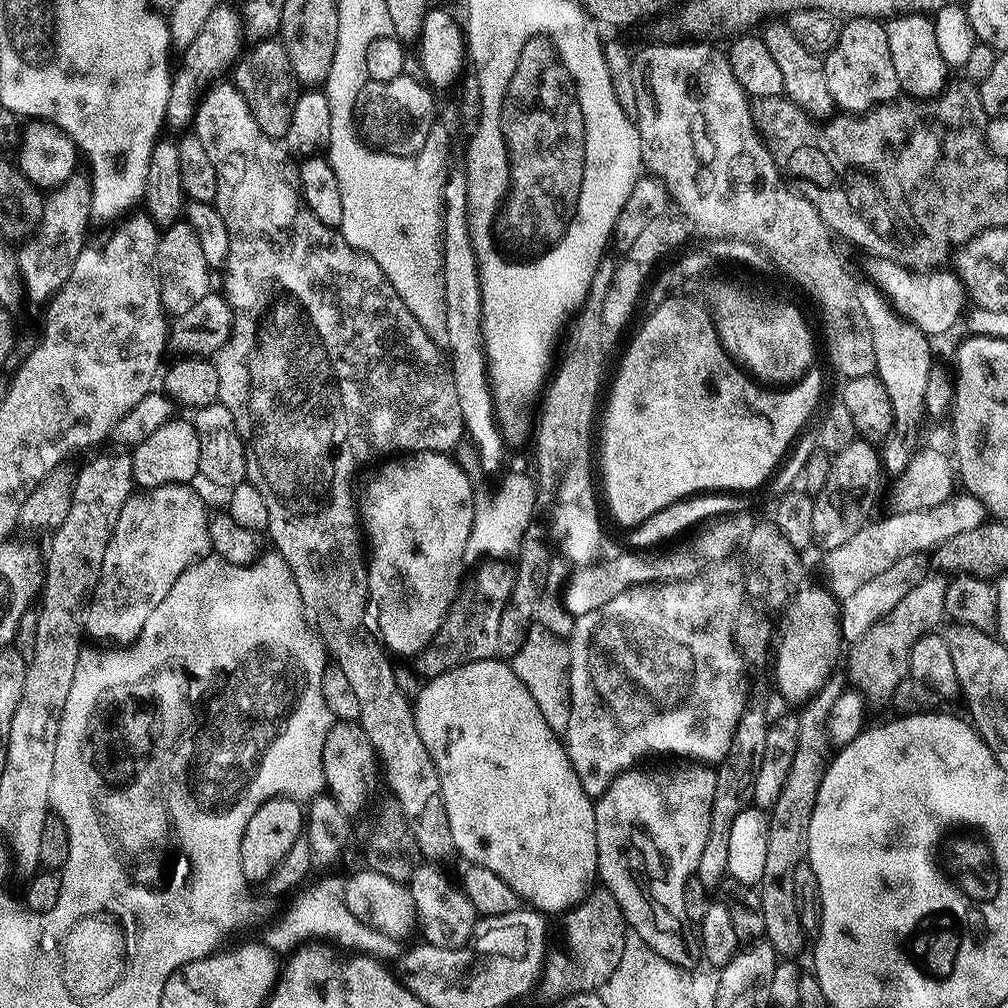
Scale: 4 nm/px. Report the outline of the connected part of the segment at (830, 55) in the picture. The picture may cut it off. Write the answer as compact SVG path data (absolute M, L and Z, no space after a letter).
M857 16L849 19L841 27L838 42L823 57L826 86L830 86L833 105L844 114L863 114L871 108L884 104L884 47L886 42L886 27L879 19L871 16Z

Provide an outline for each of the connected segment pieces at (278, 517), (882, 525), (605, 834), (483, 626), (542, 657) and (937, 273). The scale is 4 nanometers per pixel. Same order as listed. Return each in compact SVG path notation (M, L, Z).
M225 82L225 84L213 83L207 89L208 93L199 97L196 114L192 118L190 125L191 131L198 138L198 142L202 142L202 146L206 149L207 156L210 157L210 162L214 162L214 170L216 171L216 199L214 201L218 214L221 215L222 222L226 226L226 234L230 238L230 250L228 257L222 269L224 275L224 288L222 287L222 295L227 300L228 305L232 307L232 333L228 335L228 341L220 347L219 352L215 353L214 363L218 370L218 400L226 406L226 410L230 410L230 414L234 414L234 426L238 430L238 434L244 443L244 453L246 454L246 480L247 483L253 484L258 490L258 494L262 494L263 500L266 502L266 511L270 514L270 522L268 523L268 530L266 533L267 539L272 539L271 547L279 552L281 558L286 562L286 566L290 566L290 570L294 574L294 582L300 591L300 597L305 602L305 605L310 606L310 616L314 621L314 627L324 642L325 649L334 661L335 667L342 670L342 674L346 674L346 679L350 682L350 686L354 686L354 694L358 694L358 708L360 710L359 725L360 729L366 734L366 738L370 738L373 748L378 753L379 763L382 765L382 778L388 782L391 799L398 802L398 806L402 806L402 814L406 814L406 822L410 822L410 832L414 834L414 840L418 842L420 847L420 855L425 861L440 862L443 861L443 856L453 855L454 849L452 846L452 835L450 834L450 818L446 818L446 806L442 802L442 782L438 778L438 770L434 766L434 758L430 758L430 750L426 750L426 746L422 742L422 734L418 734L418 726L416 725L416 714L414 711L414 704L409 697L404 696L403 692L399 690L398 684L395 682L397 669L392 666L389 653L386 651L383 644L380 643L377 633L370 627L370 601L368 599L368 565L366 563L366 548L362 543L362 528L358 523L358 508L354 503L354 488L352 492L352 475L363 466L367 460L379 461L381 458L391 457L393 454L411 454L414 452L446 452L451 453L452 447L459 442L460 439L465 439L466 429L464 426L464 419L462 418L462 406L458 402L458 390L454 390L454 378L452 377L452 369L449 361L442 353L441 345L438 345L429 338L426 330L422 330L422 326L418 322L418 318L414 318L414 314L410 314L410 310L406 310L406 302L402 302L402 298L398 298L398 294L394 290L394 286L390 286L390 282L386 278L386 274L382 274L382 270L378 266L378 262L374 262L374 258L370 258L365 252L360 252L356 248L352 248L345 242L344 237L340 235L337 229L326 226L322 222L318 222L318 218L314 218L314 214L305 205L304 200L300 196L300 185L298 183L298 168L295 163L291 164L290 153L283 143L279 140L272 140L266 134L262 134L262 126L258 126L258 122L254 122L254 114L250 114L250 106L246 106L246 102L242 98L242 94L237 90L235 84Z
M967 494L953 495L951 500L942 502L942 506L934 506L930 510L910 510L892 514L889 520L882 520L878 524L865 524L850 542L837 548L829 548L824 555L824 576L826 587L837 600L843 601L862 586L862 582L870 582L876 574L891 567L897 567L899 560L908 555L916 556L919 552L926 552L938 548L950 538L958 534L966 534L966 530L974 530L986 523L986 509L978 498Z
M699 762L673 764L673 768L633 766L595 801L596 870L603 887L618 898L629 929L637 932L650 950L688 970L696 956L698 960L698 952L693 941L688 941L690 921L684 892L696 875L698 858L702 858L710 834L716 774Z
M488 560L484 564L484 576L480 576L468 588L468 600L457 598L448 609L444 626L433 640L415 657L414 672L420 678L431 678L446 670L454 670L463 664L490 660L498 652L498 624L504 603L510 598L516 581L513 565L500 560Z
M534 626L526 634L526 642L522 642L516 655L511 657L510 663L526 690L530 690L538 711L542 713L542 718L546 718L546 726L557 734L564 733L566 726L570 726L570 654L567 643L550 630Z
M872 258L868 260L868 272L872 275L871 283L879 288L900 315L905 316L911 324L916 324L929 338L937 338L948 332L956 323L961 323L965 311L966 289L952 270L929 270L913 272L889 260Z

